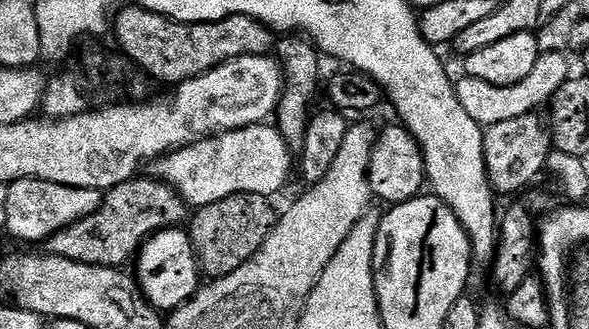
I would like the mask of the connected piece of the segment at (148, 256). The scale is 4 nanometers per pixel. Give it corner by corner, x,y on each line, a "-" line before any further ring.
183,228
159,229
140,246
134,258
134,280
140,291
154,308
171,311
186,303
196,294
202,284
202,272
197,264
196,252
193,249
189,234

